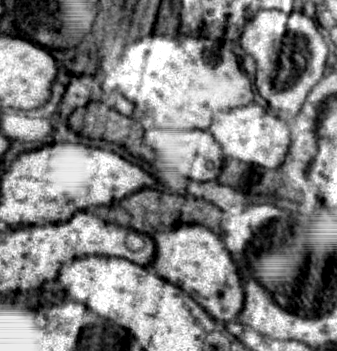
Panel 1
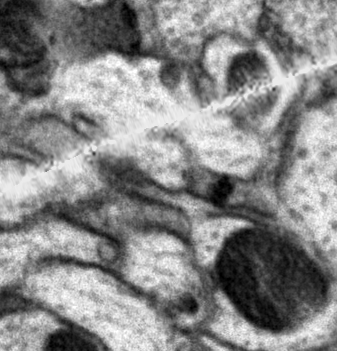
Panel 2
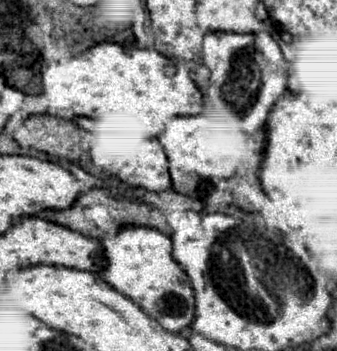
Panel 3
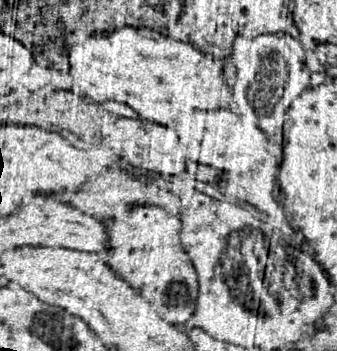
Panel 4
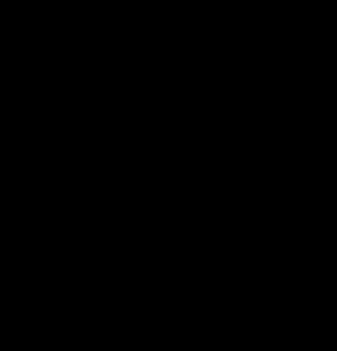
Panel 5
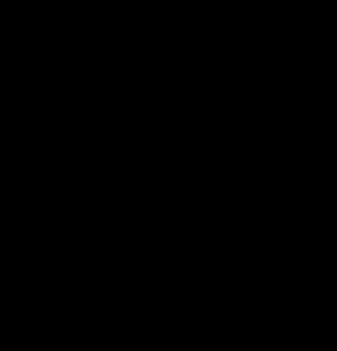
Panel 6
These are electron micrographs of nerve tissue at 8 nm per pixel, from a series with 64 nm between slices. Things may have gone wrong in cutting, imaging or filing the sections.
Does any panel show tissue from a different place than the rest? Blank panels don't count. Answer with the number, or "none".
none

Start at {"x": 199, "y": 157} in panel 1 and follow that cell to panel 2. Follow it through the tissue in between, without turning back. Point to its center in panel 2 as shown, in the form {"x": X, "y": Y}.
{"x": 167, "y": 162}

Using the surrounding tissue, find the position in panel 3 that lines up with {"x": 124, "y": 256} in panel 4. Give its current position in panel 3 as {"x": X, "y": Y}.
{"x": 114, "y": 271}

